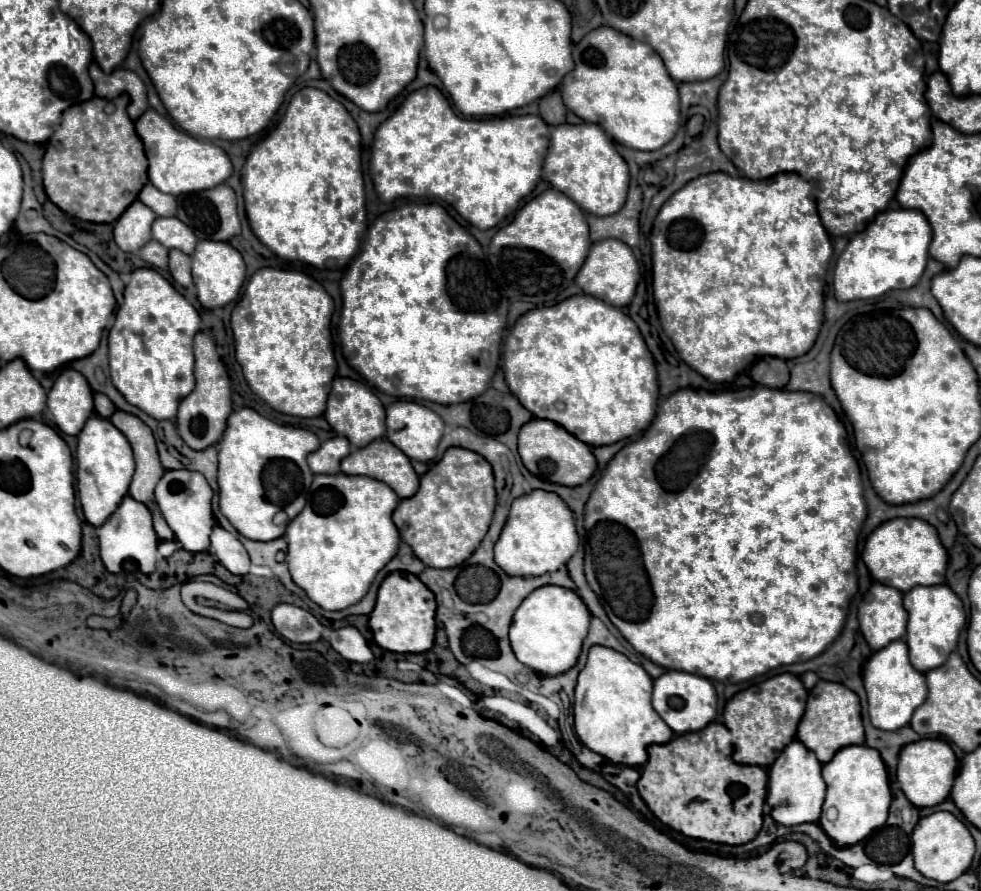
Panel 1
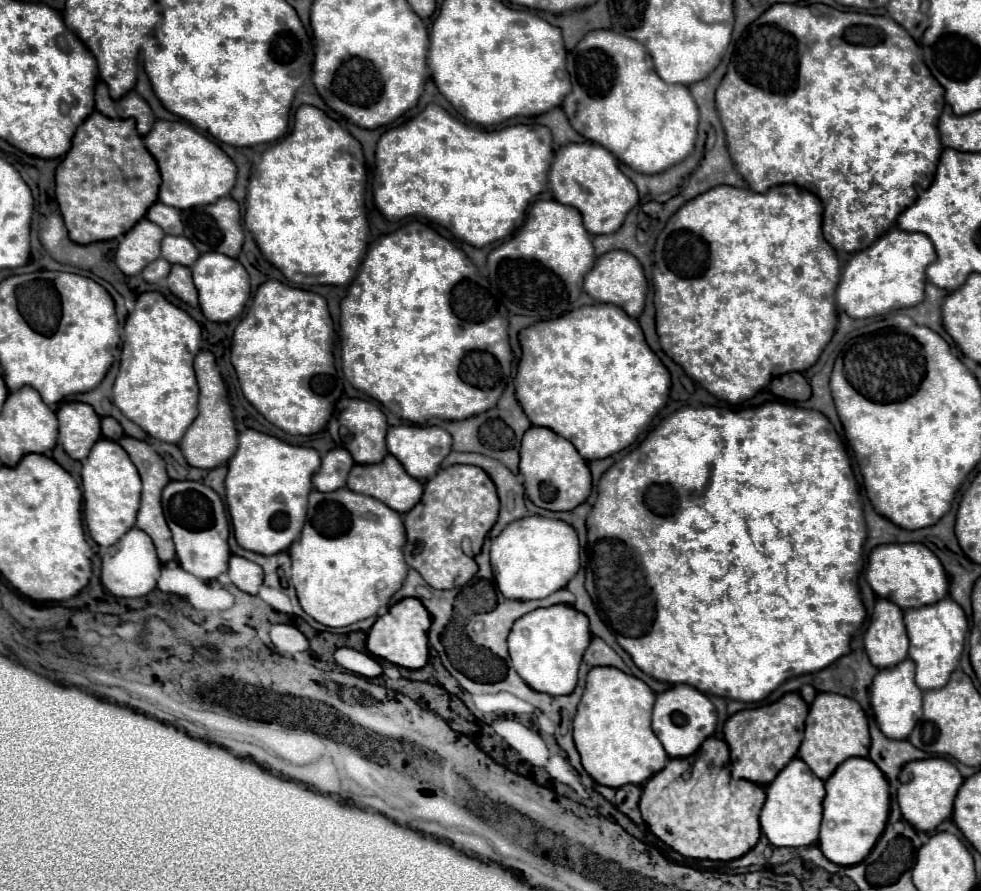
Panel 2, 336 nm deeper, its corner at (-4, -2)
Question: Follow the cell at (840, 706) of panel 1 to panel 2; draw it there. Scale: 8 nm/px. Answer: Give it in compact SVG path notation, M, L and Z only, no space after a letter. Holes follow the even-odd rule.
M817 694L815 702L809 708L807 726L805 726L805 740L799 746L799 758L813 770L813 774L821 780L827 780L841 762L853 756L867 758L869 752L869 726L865 712L861 706L845 696L839 694Z

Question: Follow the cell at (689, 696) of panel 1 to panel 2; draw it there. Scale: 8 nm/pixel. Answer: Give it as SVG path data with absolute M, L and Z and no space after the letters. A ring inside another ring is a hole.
M677 684L669 690L657 694L653 708L653 732L661 740L669 758L687 758L699 750L699 744L715 732L717 726L717 710L711 700L699 690Z

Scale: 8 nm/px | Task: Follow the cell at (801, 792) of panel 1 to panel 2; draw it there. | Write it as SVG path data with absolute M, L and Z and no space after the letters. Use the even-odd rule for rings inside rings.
M801 758L791 760L779 776L765 786L767 800L761 810L761 830L773 846L787 846L787 848L801 848L817 844L819 838L819 824L821 824L821 802L825 798L823 780L819 780Z

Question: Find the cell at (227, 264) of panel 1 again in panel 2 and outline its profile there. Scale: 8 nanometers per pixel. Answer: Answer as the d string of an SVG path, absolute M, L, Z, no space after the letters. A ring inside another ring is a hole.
M207 252L197 258L191 272L193 272L195 288L199 292L199 304L207 320L229 322L243 312L249 300L249 274L245 272L239 260L223 256L219 252Z

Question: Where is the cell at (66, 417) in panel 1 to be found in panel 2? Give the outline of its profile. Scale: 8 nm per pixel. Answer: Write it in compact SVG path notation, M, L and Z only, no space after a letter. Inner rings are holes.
M65 402L56 411L59 429L58 444L73 460L89 456L93 444L101 438L101 420L89 404Z

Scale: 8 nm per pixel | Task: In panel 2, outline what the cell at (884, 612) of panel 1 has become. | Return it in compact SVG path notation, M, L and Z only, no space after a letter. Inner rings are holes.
M891 600L875 604L871 624L865 632L865 652L873 666L891 668L907 658L907 632L903 624L903 610Z

